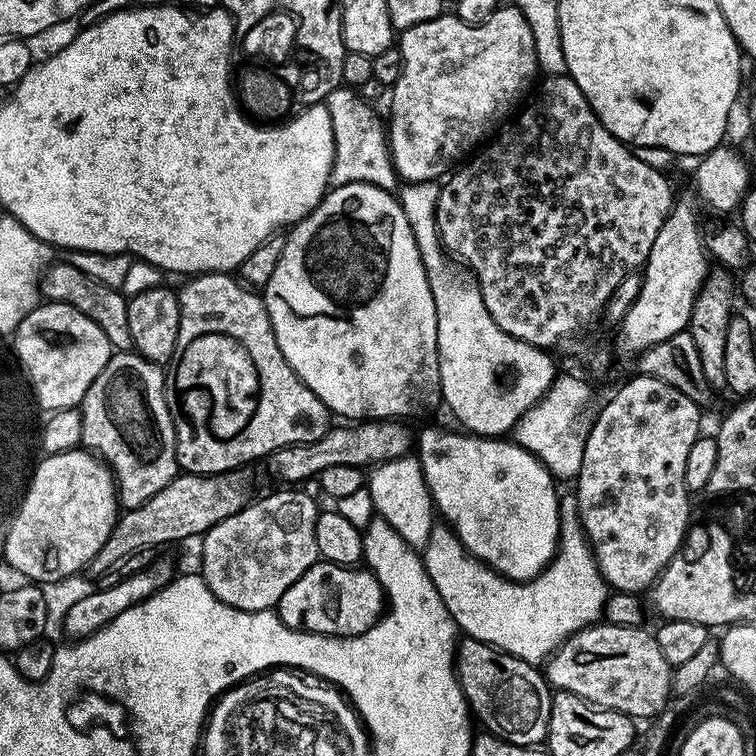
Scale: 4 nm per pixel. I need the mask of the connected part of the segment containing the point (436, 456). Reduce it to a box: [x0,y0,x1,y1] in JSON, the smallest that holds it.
[418,428,560,582]

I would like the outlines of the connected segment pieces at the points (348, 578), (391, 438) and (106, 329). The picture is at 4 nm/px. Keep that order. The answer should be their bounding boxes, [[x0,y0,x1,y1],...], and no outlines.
[[278,562,386,636],[266,418,414,486],[40,262,133,352]]

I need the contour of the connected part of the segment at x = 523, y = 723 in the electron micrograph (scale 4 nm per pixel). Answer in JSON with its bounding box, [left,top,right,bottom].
[456,638,553,748]

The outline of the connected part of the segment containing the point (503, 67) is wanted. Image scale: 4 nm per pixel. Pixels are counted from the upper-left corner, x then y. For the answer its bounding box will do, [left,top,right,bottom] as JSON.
[386,6,538,184]

